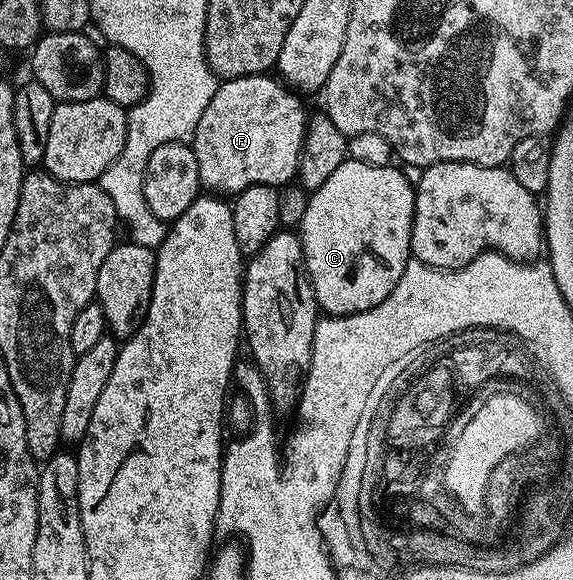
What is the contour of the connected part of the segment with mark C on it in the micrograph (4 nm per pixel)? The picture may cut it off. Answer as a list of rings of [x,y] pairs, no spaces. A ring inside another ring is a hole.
[[[345,159],[326,178],[326,182],[311,193],[298,235],[304,247],[308,280],[316,295],[316,303],[328,316],[355,316],[382,302],[402,278],[412,251],[412,219],[416,213],[416,189],[396,168],[367,164],[364,160]]]

